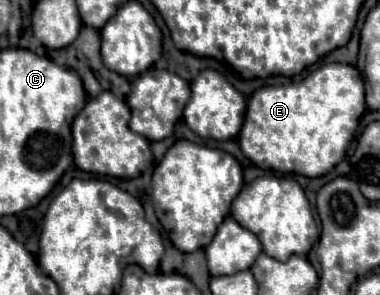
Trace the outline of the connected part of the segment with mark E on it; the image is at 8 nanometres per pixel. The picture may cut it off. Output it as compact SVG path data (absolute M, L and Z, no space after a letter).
M343 63L321 65L299 83L257 89L247 103L239 147L261 169L321 177L343 159L363 113L359 69Z

